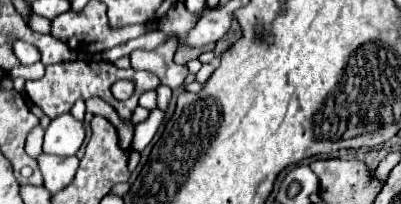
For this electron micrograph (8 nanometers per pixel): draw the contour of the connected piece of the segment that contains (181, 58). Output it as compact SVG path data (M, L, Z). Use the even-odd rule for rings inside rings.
M206 46L206 48L180 48L180 50L176 52L176 56L174 56L174 62L176 62L176 64L186 64L188 60L198 58L204 50L212 50L212 46Z

